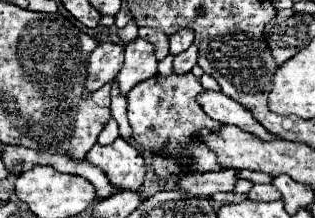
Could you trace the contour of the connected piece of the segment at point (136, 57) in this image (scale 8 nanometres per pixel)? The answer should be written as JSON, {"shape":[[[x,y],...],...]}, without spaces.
{"shape":[[[141,38],[127,42],[123,68],[115,76],[115,82],[119,84],[119,92],[127,96],[135,84],[149,80],[155,74],[157,74],[157,60],[153,54],[153,44]]]}

